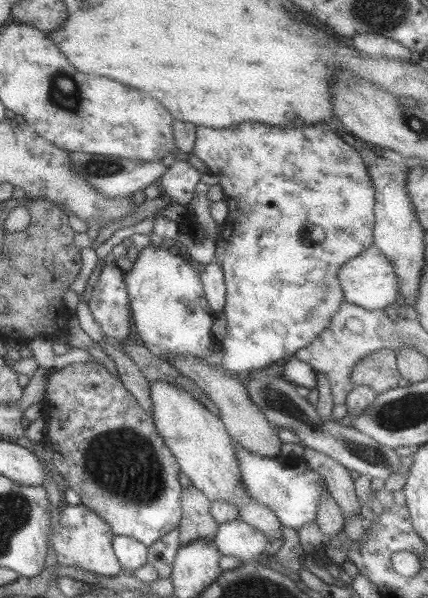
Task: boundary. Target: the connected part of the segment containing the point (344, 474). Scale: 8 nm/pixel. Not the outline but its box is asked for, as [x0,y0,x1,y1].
[302,447,359,517]

